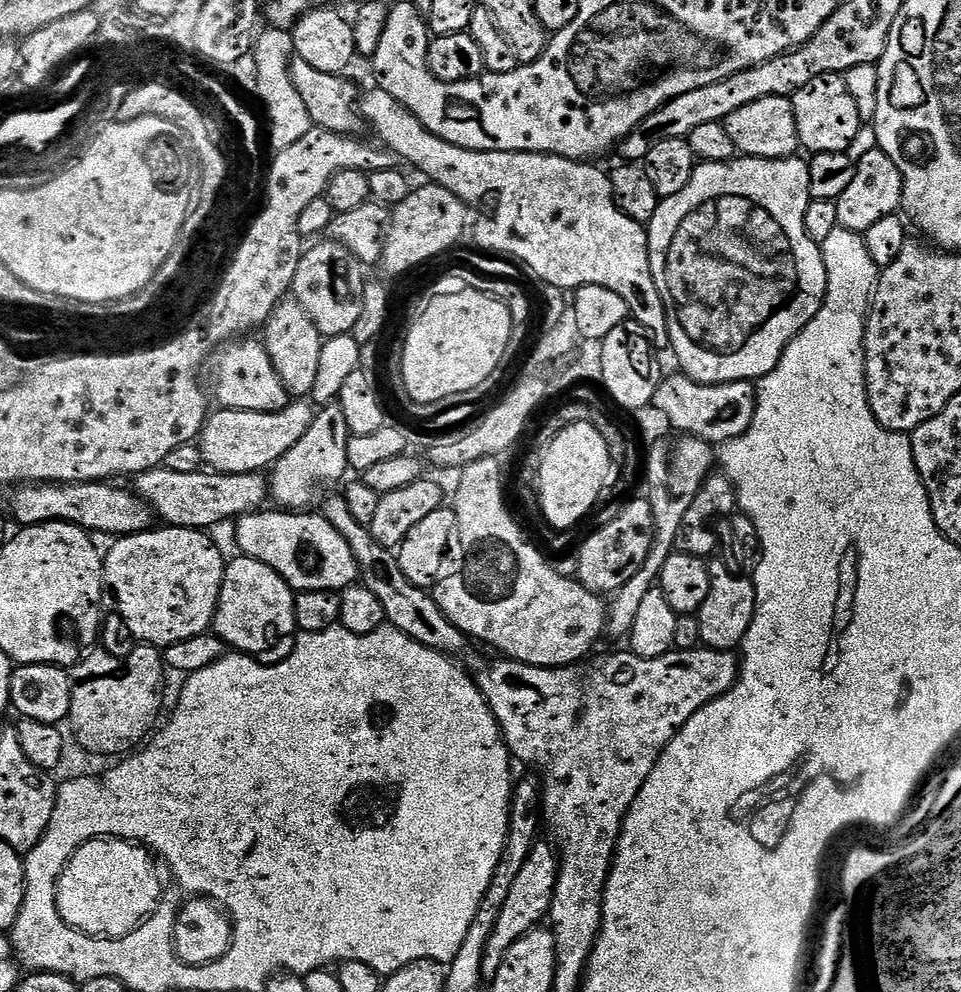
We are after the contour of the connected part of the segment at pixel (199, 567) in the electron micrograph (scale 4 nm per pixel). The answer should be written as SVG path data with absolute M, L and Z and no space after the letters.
M156 526L147 532L139 532L133 536L121 536L115 541L116 544L109 552L103 553L104 561L104 587L116 599L116 612L124 619L124 624L128 627L128 632L132 636L137 636L137 641L148 646L155 646L161 650L169 648L172 644L182 642L186 638L203 636L211 629L212 619L218 606L218 594L222 590L222 578L224 577L224 566L226 556L220 553L220 548L211 540L207 531L198 528L173 528L171 526Z

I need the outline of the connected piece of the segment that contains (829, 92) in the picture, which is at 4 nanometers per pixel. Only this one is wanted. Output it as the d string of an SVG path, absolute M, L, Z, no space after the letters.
M835 72L822 74L814 78L814 82L806 82L806 86L802 86L802 90L795 92L790 99L794 106L801 149L809 148L809 153L846 152L862 127L858 106L847 89L843 75Z

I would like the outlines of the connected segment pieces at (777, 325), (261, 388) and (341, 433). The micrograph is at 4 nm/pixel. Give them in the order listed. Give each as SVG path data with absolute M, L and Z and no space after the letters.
M799 155L787 156L781 160L767 160L766 158L754 158L753 156L740 156L735 160L727 160L726 162L703 162L697 163L694 174L690 178L690 182L686 182L686 187L678 190L678 194L673 196L665 196L661 199L658 210L654 210L654 218L646 226L648 234L648 253L650 254L650 270L654 274L654 282L658 286L658 294L662 294L662 302L666 306L666 314L668 315L668 343L670 352L676 355L676 360L681 364L683 375L689 376L694 382L699 384L733 384L739 380L750 380L759 382L766 374L770 374L770 370L774 370L778 366L778 362L782 358L782 354L786 350L786 346L792 339L798 335L801 330L808 325L814 318L814 314L818 314L818 310L824 305L824 295L826 294L826 286L828 279L826 278L826 266L824 265L824 254L821 245L815 244L810 238L810 234L806 234L806 206L812 199L810 194L810 170L808 169L808 160Z
M237 338L223 345L215 353L211 368L211 391L220 408L243 412L283 412L290 403L286 386L282 386L282 378L278 378L278 370L274 370L274 362L270 362L263 339Z
M339 402L325 404L313 415L312 424L302 438L286 455L270 469L270 496L284 510L308 510L316 500L316 491L323 484L343 481L349 471L346 446L350 433L346 426L346 414L342 414Z

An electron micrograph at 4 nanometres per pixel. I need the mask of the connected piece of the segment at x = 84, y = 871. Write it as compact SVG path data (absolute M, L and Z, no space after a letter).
M98 834L79 840L65 856L53 885L58 919L93 943L111 943L134 934L163 901L164 884L155 863L153 853L135 840Z

